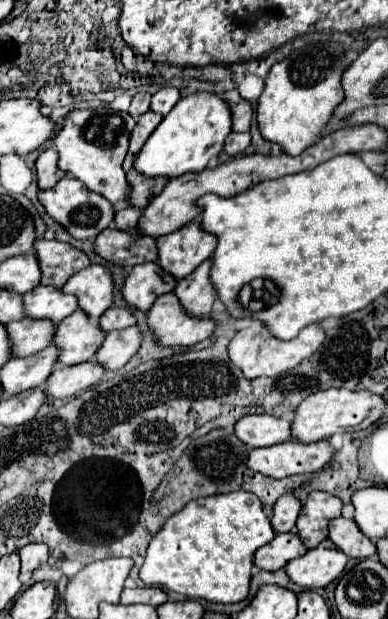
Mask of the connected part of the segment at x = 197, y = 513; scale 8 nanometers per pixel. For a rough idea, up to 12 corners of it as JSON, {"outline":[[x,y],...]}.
{"outline":[[256,495],[194,499],[152,537],[140,579],[238,603],[274,529]]}

